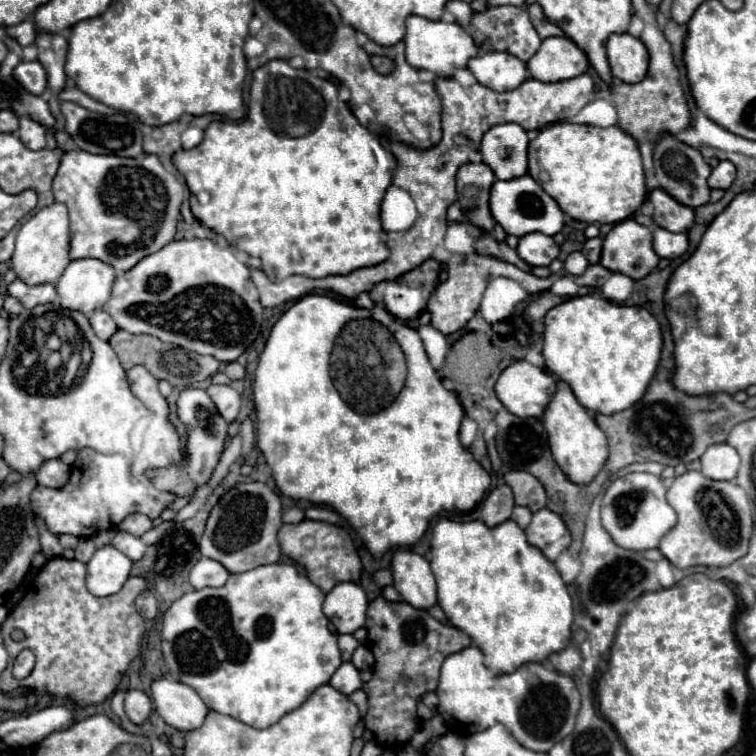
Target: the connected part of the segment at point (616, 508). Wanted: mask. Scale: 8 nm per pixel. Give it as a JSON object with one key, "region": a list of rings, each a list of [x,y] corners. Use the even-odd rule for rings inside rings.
{"region":[[[629,473],[611,483],[611,487],[603,495],[601,523],[619,547],[631,551],[655,549],[661,537],[675,527],[677,513],[667,503],[665,493],[667,493],[665,481],[651,473]]]}

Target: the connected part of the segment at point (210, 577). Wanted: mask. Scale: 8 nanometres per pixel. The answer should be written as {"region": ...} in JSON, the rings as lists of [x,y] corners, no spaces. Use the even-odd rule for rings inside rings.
{"region":[[[199,559],[189,571],[189,583],[193,585],[193,589],[225,585],[227,577],[229,577],[227,569],[213,559]]]}

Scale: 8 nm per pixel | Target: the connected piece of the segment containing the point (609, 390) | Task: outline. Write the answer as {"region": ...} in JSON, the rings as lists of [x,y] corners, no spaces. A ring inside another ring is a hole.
{"region":[[[597,295],[573,297],[553,307],[545,315],[543,341],[545,341],[543,359],[545,359],[547,371],[557,375],[561,381],[565,381],[583,407],[603,415],[625,411],[643,399],[649,387],[649,381],[657,371],[657,365],[661,359],[661,347],[663,347],[659,323],[645,307],[617,305]]]}

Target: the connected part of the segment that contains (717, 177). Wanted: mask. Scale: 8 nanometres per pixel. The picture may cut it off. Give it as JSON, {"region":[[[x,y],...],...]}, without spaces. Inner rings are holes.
{"region":[[[721,161],[709,175],[709,187],[711,189],[729,189],[735,181],[735,165],[731,161]]]}

